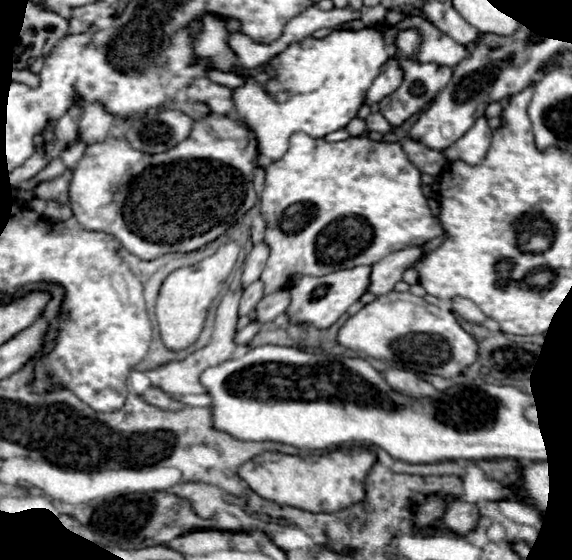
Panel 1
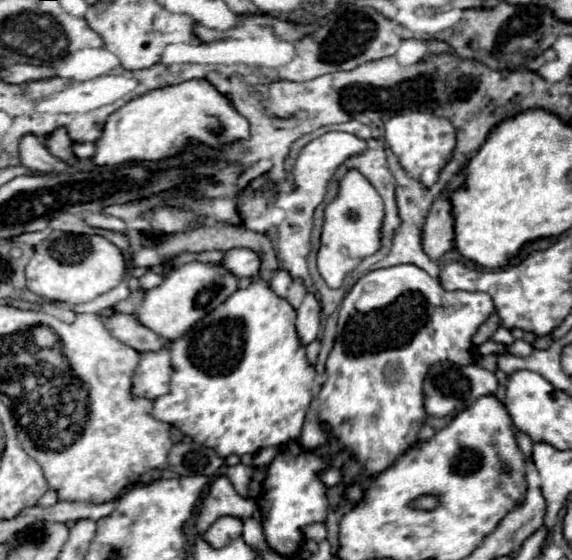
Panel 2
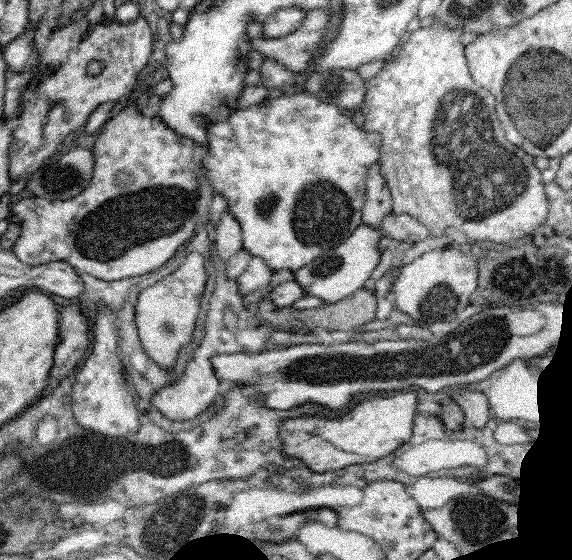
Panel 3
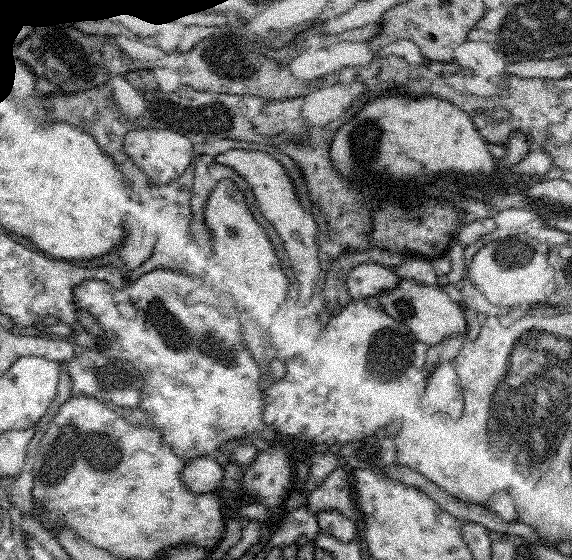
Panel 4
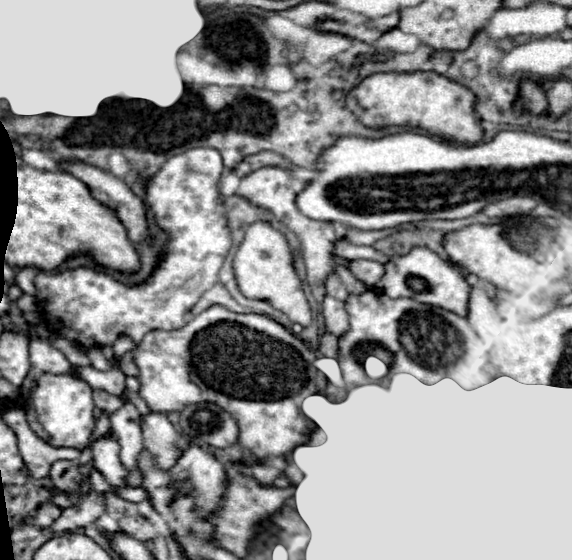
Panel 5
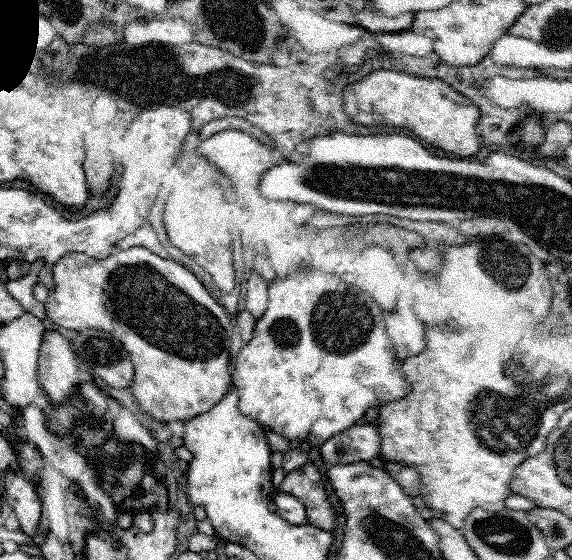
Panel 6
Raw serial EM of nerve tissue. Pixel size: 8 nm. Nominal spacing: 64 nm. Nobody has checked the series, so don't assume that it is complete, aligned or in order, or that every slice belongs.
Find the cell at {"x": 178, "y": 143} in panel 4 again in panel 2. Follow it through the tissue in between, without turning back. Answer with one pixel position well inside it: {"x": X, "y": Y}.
{"x": 421, "y": 144}

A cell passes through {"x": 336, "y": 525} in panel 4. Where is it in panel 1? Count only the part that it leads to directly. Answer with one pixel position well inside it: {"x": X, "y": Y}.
{"x": 387, "y": 81}

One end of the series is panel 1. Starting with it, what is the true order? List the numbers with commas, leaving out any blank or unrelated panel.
1, 5, 6, 3, 2, 4

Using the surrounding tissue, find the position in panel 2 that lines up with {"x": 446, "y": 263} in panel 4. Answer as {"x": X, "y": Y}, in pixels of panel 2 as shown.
{"x": 143, "y": 257}

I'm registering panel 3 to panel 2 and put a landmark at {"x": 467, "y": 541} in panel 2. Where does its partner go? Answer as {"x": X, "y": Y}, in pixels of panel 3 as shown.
{"x": 70, "y": 25}

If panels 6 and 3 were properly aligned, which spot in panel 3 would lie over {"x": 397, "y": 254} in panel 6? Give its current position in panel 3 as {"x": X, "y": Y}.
{"x": 345, "y": 306}

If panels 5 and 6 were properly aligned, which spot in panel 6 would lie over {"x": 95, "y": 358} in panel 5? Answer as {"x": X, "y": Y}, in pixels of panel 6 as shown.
{"x": 11, "y": 262}

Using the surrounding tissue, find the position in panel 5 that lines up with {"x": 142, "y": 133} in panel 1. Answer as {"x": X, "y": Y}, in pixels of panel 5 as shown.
{"x": 196, "y": 420}

